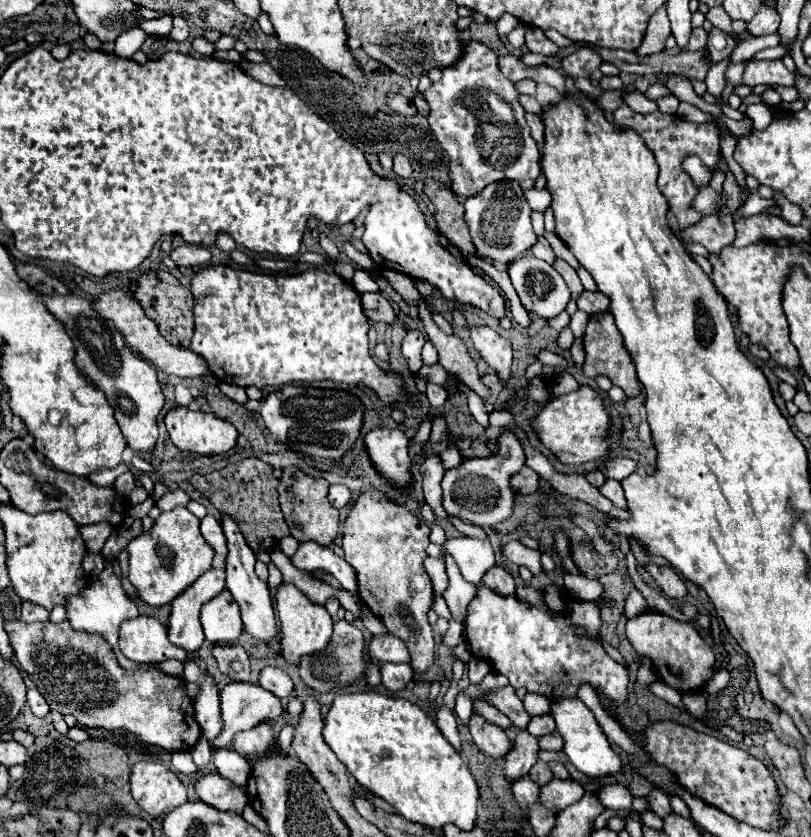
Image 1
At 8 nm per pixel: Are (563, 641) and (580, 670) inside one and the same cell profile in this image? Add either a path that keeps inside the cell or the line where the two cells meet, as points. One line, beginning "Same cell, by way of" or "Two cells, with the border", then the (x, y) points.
Same cell, by way of (565, 662)

